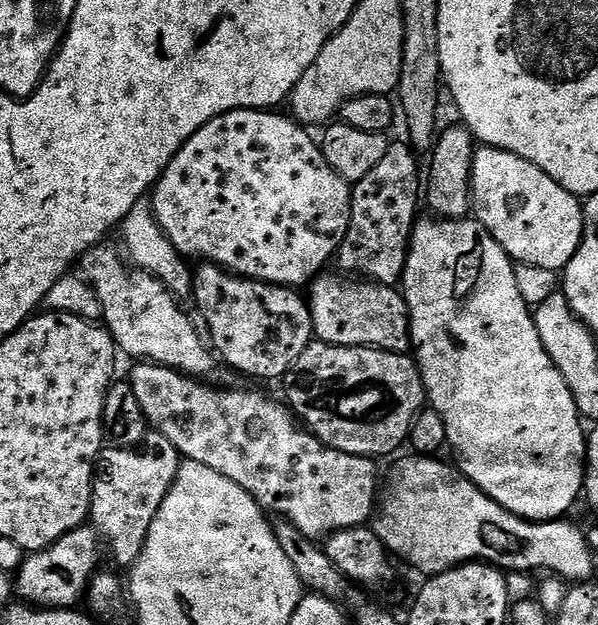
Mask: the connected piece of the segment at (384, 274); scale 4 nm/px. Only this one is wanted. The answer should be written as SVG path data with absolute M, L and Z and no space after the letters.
M390 143L387 154L383 154L367 178L352 185L351 222L335 257L342 273L386 286L400 281L409 253L409 237L419 219L417 200L419 204L423 196L423 172L417 169L416 155L408 143Z

